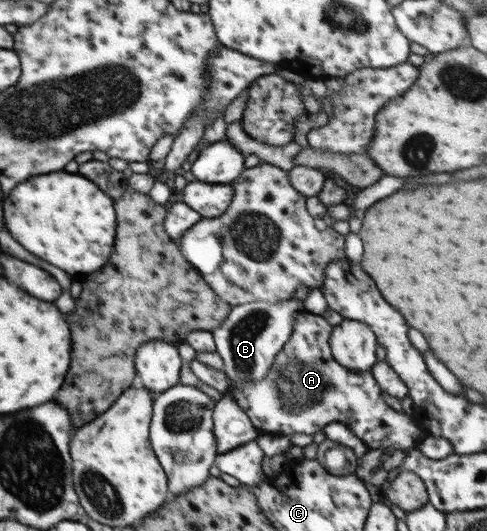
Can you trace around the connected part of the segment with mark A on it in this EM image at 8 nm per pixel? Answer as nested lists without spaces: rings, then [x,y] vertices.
[[[305,310],[294,320],[291,337],[283,349],[275,357],[274,364],[261,382],[245,383],[231,389],[233,398],[251,419],[258,434],[273,433],[291,438],[293,434],[315,434],[322,432],[326,424],[340,422],[351,429],[369,449],[404,448],[411,449],[422,437],[421,428],[406,413],[394,410],[381,396],[382,388],[377,384],[371,371],[357,372],[341,366],[335,359],[330,348],[330,336],[333,327],[322,315]]]

